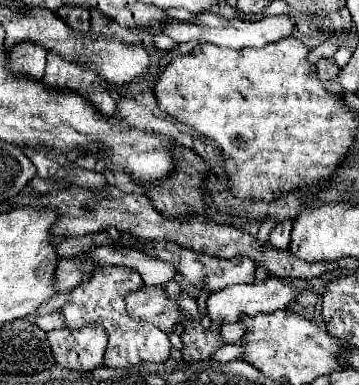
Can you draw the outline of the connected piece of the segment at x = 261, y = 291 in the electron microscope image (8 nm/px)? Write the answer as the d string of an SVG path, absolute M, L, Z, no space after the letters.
M268 277L262 283L252 283L252 285L230 285L222 291L216 291L208 297L206 301L206 313L210 317L212 323L234 323L238 321L240 315L248 315L254 317L258 313L274 313L278 309L286 309L288 303L298 295L298 291L282 279L276 277Z

